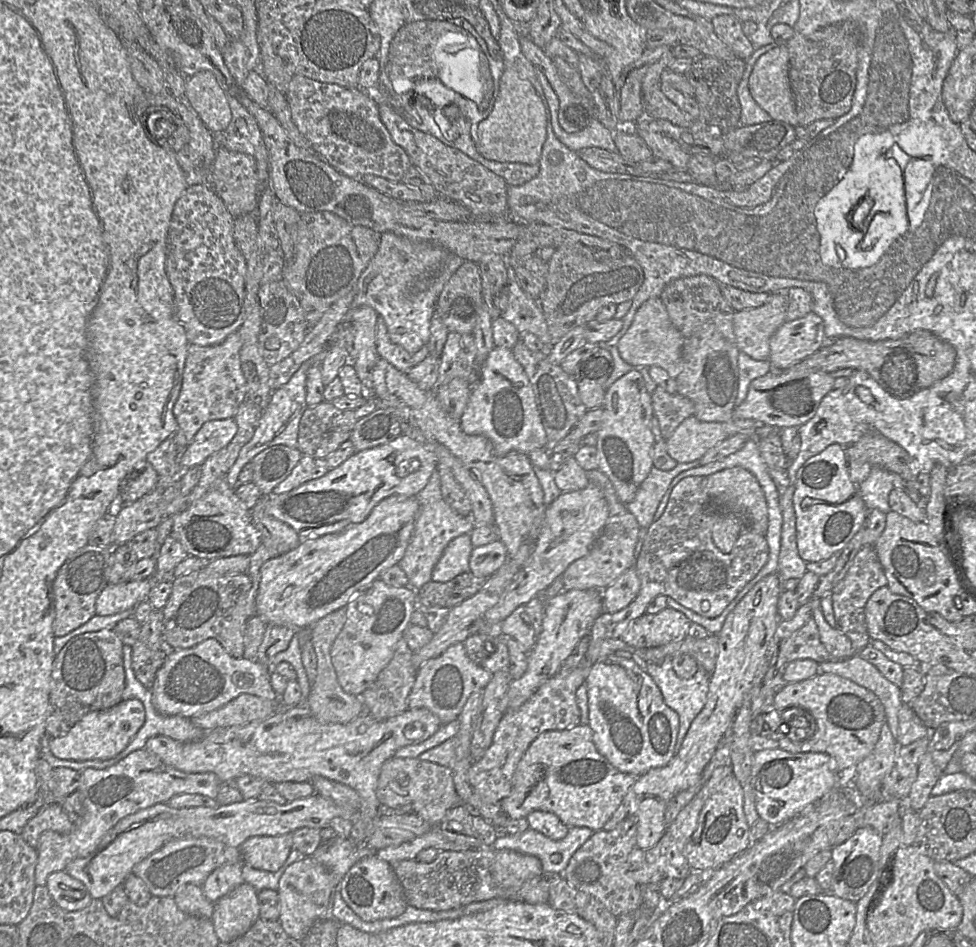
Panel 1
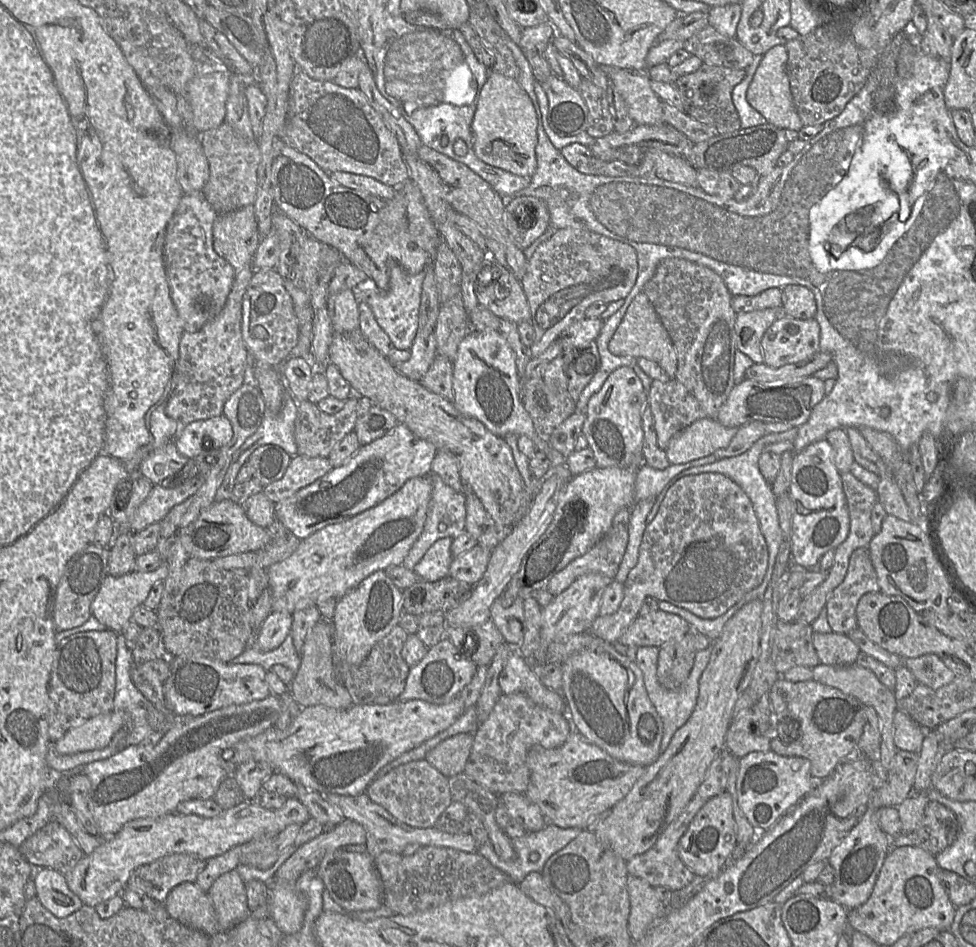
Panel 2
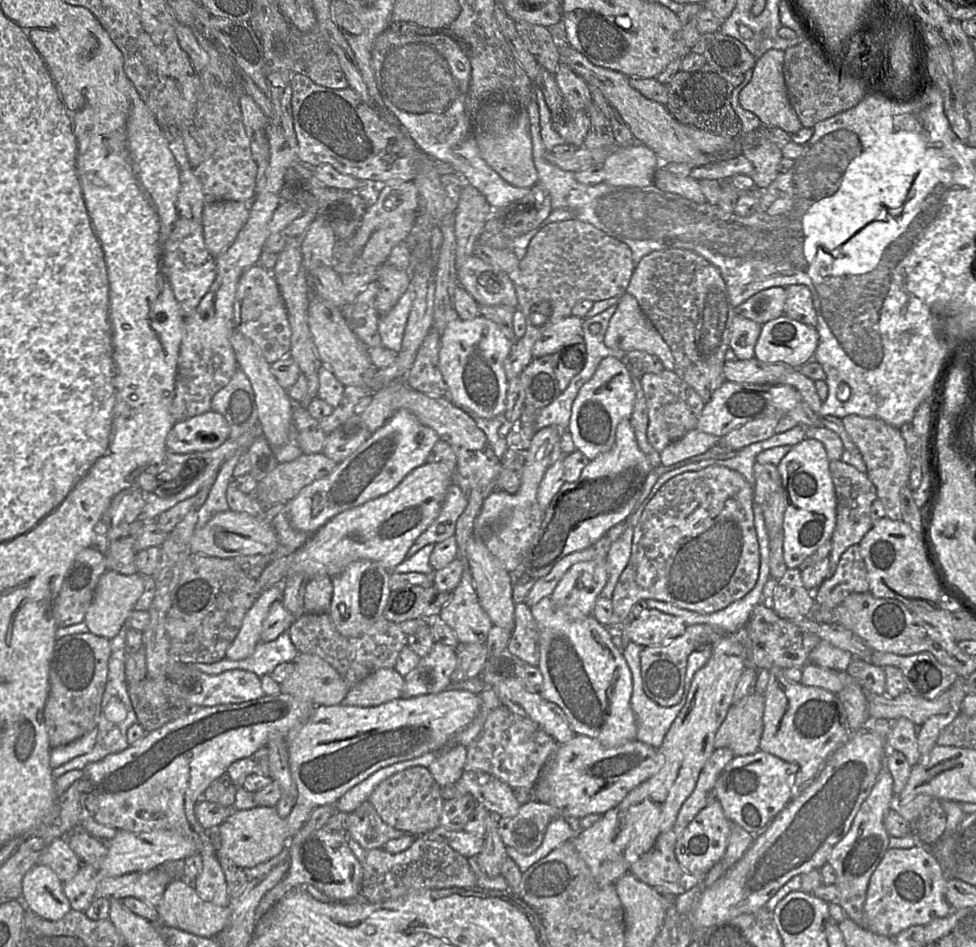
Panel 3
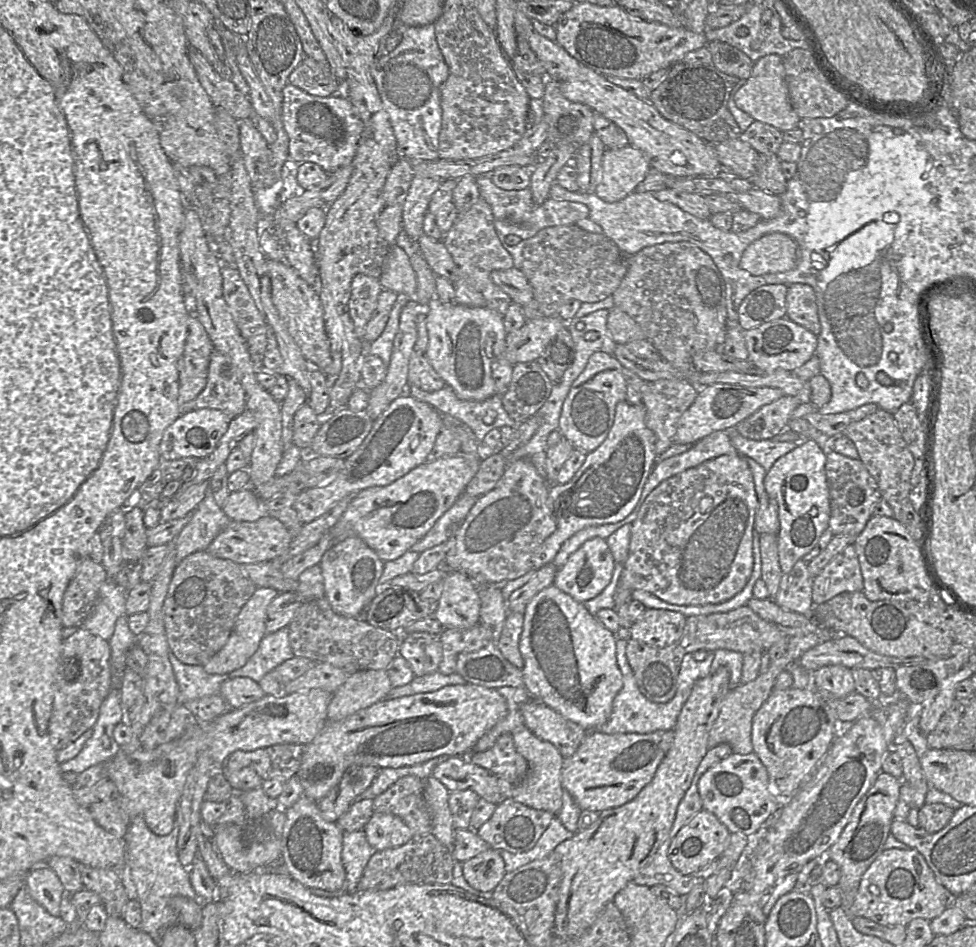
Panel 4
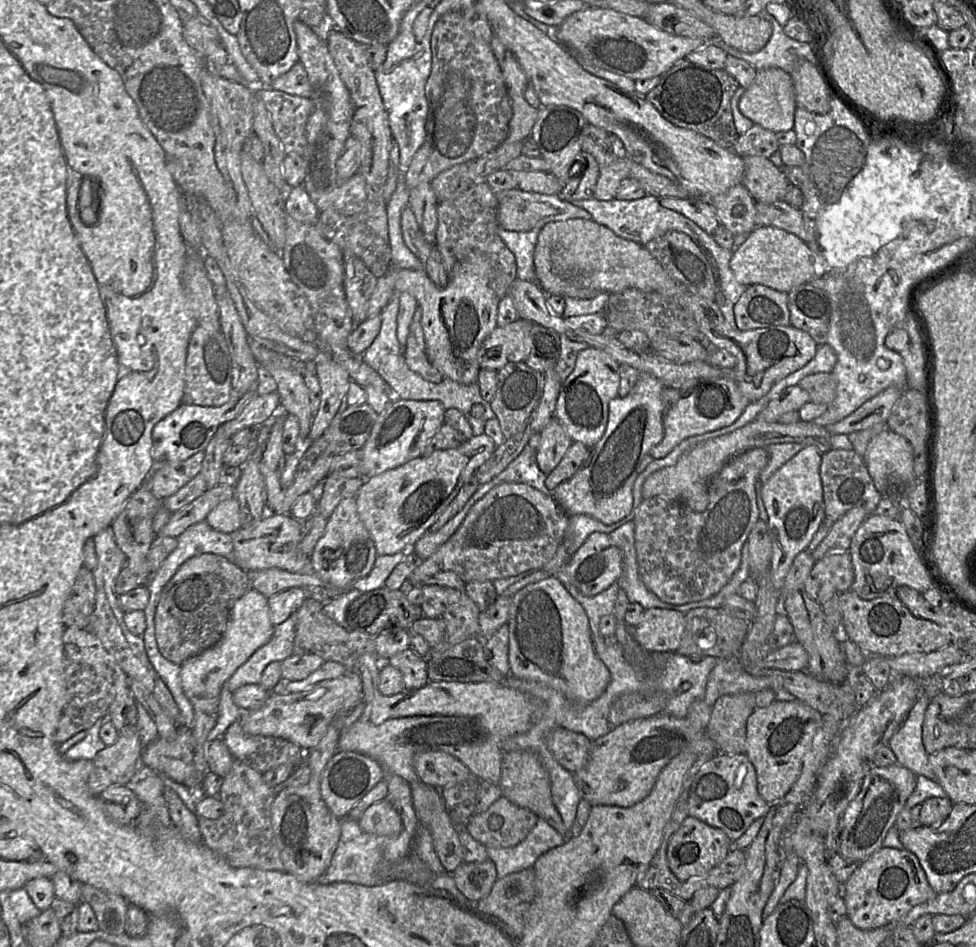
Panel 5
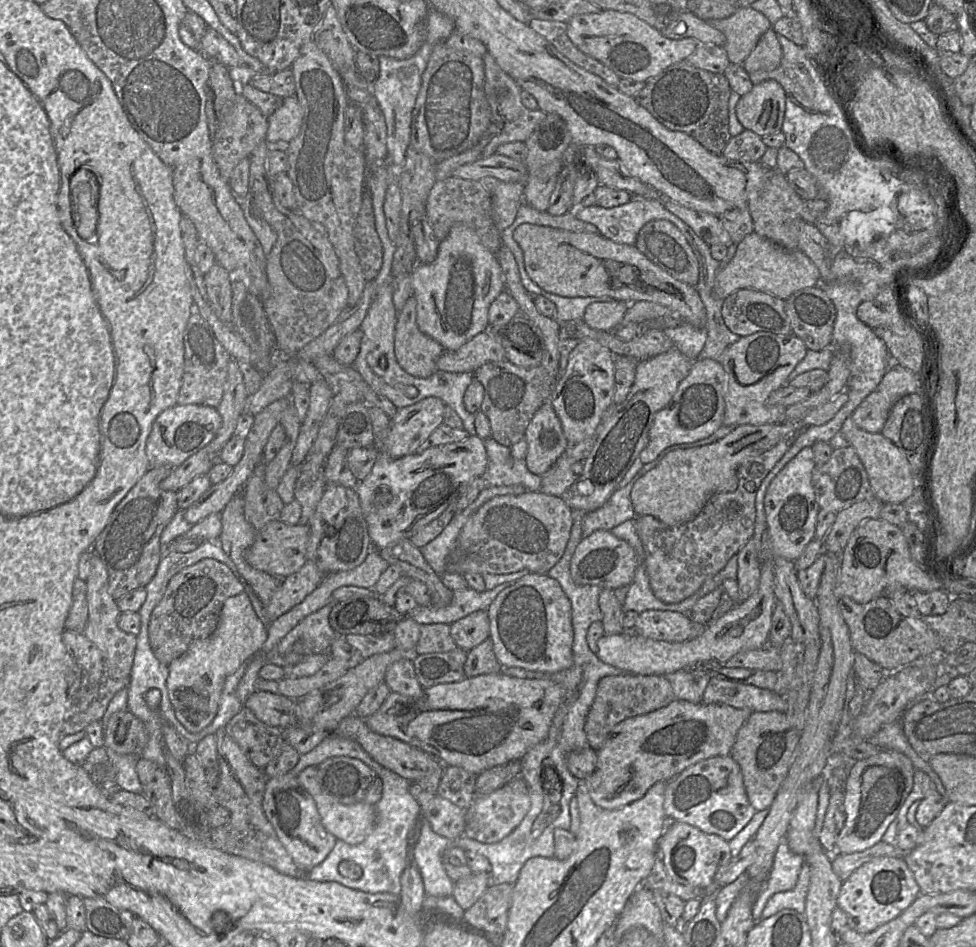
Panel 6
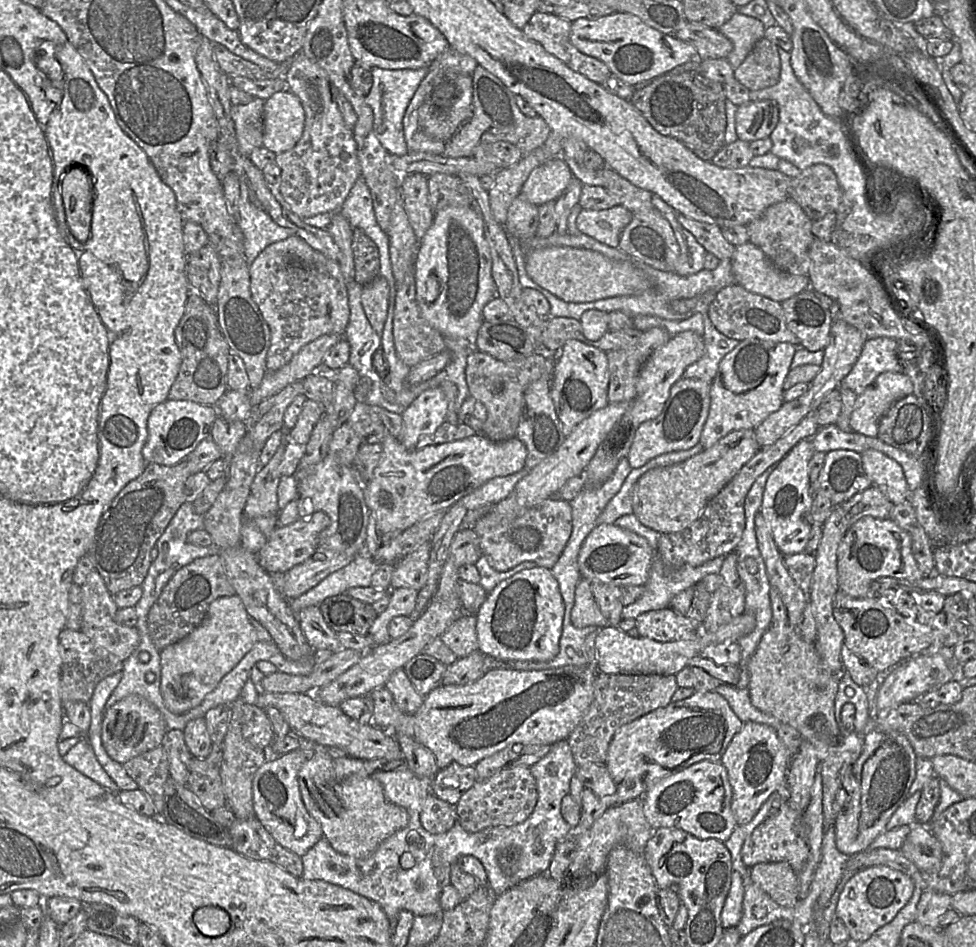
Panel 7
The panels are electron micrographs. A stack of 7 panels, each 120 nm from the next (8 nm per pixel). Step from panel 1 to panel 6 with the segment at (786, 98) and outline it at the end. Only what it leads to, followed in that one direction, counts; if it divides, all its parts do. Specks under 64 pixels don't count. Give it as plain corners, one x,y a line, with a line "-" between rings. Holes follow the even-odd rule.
766,80
741,96
736,115
745,130
764,137
781,132
785,105
783,87
776,80

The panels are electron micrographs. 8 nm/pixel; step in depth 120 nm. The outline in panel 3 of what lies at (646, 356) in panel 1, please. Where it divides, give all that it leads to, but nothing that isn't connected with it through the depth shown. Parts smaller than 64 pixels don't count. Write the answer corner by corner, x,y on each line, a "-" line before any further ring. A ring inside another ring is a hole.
630,294
620,296
604,343
608,348
625,352
645,351
657,356
665,370
674,371
674,358
669,346
645,316
636,298

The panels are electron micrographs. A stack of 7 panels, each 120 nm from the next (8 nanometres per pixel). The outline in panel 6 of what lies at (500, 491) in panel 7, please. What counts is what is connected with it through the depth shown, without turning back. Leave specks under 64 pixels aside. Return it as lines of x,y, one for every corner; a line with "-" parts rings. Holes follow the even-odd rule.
492,437
484,440
488,465
481,475
485,488
521,485
527,491
540,491
542,476
530,472
525,459
511,456
510,447
501,445

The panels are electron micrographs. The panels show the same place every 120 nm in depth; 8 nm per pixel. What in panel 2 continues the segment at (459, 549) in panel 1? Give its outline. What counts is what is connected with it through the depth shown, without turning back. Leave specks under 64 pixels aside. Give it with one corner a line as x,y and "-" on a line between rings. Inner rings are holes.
451,537
439,539
427,550
413,569
420,580
436,582
448,576
454,559
450,550
452,541

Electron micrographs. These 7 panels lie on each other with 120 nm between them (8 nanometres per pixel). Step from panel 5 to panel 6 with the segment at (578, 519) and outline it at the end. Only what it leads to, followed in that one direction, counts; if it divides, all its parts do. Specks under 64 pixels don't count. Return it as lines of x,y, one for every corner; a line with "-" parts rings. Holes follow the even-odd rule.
631,483
617,489
600,508
585,513
582,523
583,538
596,530
612,530
621,523
635,518
636,513
631,501

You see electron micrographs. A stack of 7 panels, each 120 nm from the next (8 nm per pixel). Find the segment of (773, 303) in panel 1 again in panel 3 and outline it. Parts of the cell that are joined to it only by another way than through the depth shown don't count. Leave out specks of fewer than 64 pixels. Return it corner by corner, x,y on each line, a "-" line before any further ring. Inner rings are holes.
735,315
731,326
729,345
737,359
749,360
755,357
754,349
762,325
745,317

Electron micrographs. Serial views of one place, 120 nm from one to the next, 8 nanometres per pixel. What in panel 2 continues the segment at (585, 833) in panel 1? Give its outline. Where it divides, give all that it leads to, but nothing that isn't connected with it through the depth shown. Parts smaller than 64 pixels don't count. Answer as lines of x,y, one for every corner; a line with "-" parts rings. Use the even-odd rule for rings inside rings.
547,823
539,831
528,831
521,837
511,839
511,844
515,852
515,859
513,861
503,861
500,859
489,841
480,845
477,852
487,858
493,866
505,873
512,882
519,884
529,873
541,872
548,858
575,839
582,830
583,828
580,827
562,828

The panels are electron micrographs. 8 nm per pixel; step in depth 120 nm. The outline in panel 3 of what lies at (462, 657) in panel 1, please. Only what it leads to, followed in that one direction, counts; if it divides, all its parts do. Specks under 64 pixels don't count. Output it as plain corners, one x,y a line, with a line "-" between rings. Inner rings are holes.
435,643
431,651
420,660
417,667
404,677
403,698
412,698
427,694
436,694
447,689
451,674
457,667
455,649
441,643

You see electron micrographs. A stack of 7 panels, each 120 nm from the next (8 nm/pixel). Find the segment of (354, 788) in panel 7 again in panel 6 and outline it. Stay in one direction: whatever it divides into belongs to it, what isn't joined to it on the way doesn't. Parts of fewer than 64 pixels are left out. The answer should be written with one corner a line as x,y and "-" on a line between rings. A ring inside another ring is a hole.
318,766
303,769
298,781
313,797
324,827
336,839
357,845
371,833
377,816
375,805
364,801
345,805
325,795
318,782

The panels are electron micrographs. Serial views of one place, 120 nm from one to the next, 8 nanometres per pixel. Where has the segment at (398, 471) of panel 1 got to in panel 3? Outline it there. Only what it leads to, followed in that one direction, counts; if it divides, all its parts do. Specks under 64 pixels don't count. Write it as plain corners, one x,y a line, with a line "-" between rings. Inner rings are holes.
403,408
396,410
394,412
394,414
391,416
391,418
381,428
379,428
374,433
370,434
369,437
367,438
367,440
354,453
352,453
345,460
343,460
342,462
337,464
336,468
329,475
327,475
326,477
324,477
320,480
316,480
316,481
312,482
310,485
304,487
292,500
290,500
286,503
288,517
289,517
292,527
298,531
312,535
316,531
318,531
322,526
324,526
331,518
336,516
337,514
339,514
345,510
360,506
360,505
364,504
365,502
375,499
375,498
378,498
384,494
387,494
388,492
393,490
396,486
398,486
398,484
412,470
414,470
415,468
417,468
427,462
427,458
428,458
430,451
432,450
433,446
439,439
440,438
439,438
438,434
433,429
421,424
418,421
418,419
410,411
403,409

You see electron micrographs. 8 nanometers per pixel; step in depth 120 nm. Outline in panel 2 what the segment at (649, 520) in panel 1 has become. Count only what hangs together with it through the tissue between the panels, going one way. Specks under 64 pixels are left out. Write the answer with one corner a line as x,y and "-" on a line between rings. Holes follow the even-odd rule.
712,454
683,464
671,464
664,470
654,469
647,464
642,464
636,475
634,503
645,499
654,500
661,493
665,485
680,472
692,467
714,463
718,460

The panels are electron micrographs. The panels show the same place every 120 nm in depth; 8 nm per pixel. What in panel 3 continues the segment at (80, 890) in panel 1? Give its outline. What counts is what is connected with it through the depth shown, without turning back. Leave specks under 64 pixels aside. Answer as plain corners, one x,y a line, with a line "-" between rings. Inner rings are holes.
36,864
22,880
22,902
27,910
42,918
59,920
72,910
63,886
49,866

